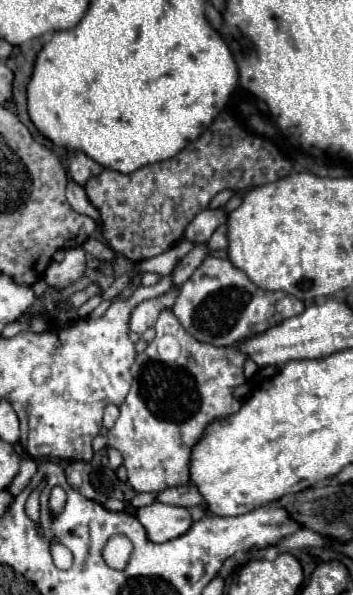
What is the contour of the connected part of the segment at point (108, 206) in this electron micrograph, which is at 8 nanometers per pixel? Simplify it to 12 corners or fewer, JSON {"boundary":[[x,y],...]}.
{"boundary":[[221,112],[177,156],[105,168],[85,192],[131,264],[159,256],[223,188],[291,162]]}

